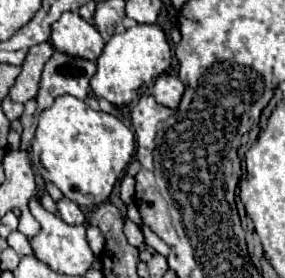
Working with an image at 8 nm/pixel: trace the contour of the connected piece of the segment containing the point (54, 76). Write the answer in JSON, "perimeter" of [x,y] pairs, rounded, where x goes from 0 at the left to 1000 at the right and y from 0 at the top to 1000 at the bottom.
{"perimeter":[[[189,187],[161,223],[140,317],[126,338],[133,396],[161,396],[204,345],[246,338],[295,360],[316,331],[316,288],[337,266],[337,223],[253,209],[218,187]]]}

